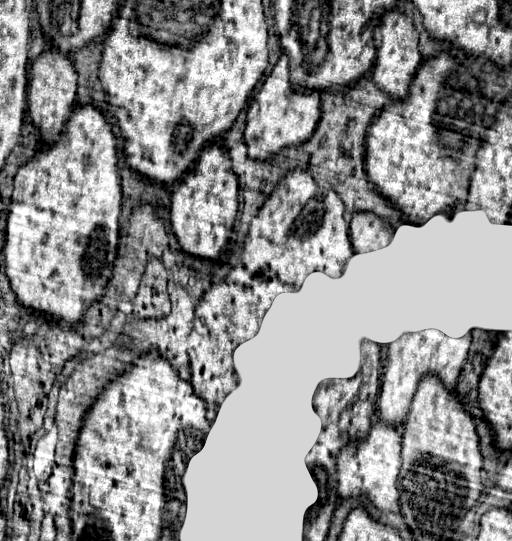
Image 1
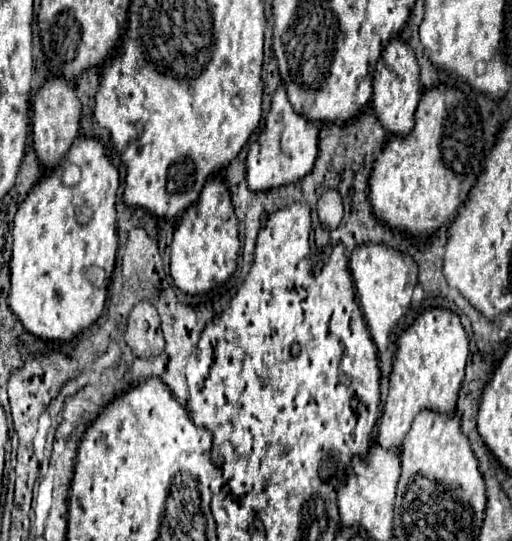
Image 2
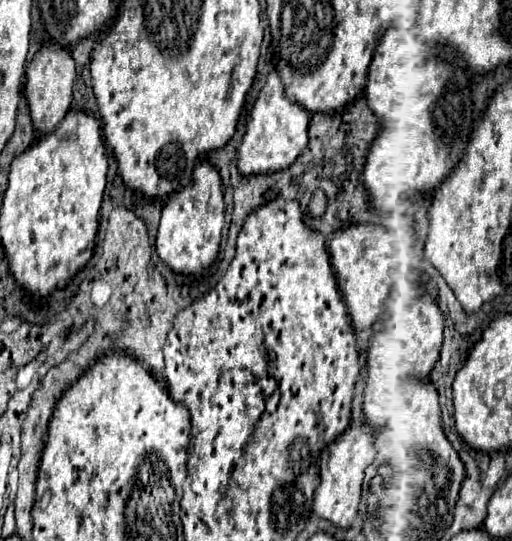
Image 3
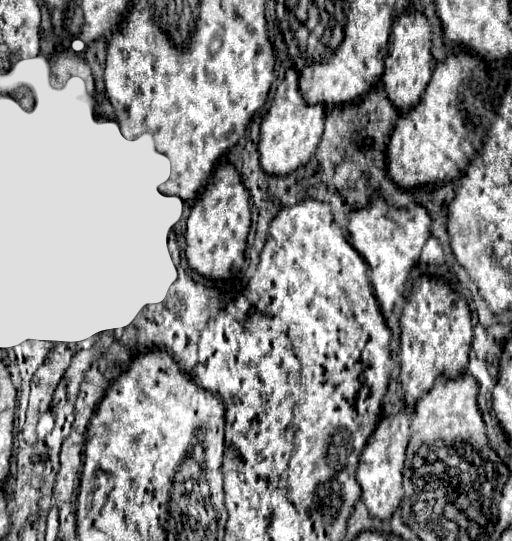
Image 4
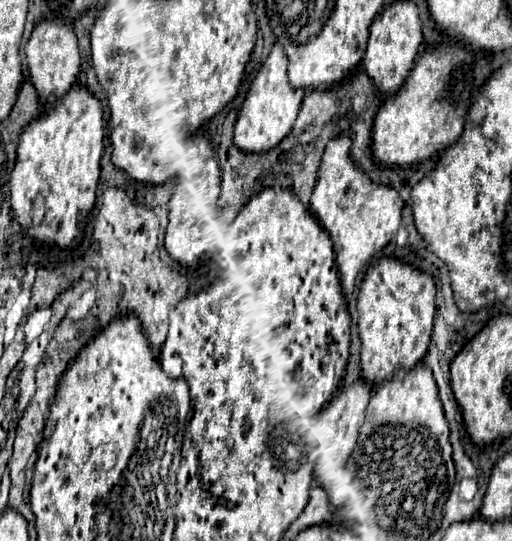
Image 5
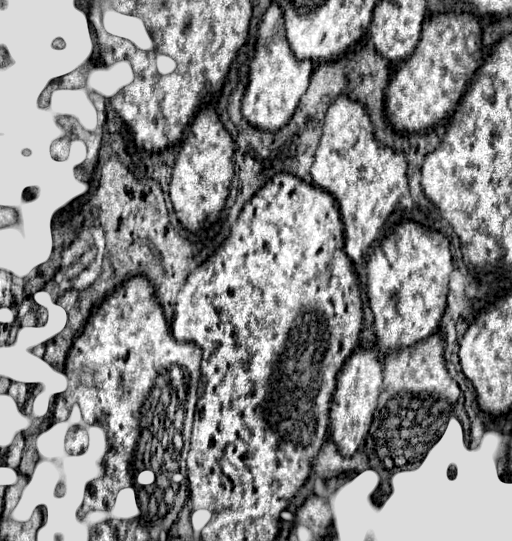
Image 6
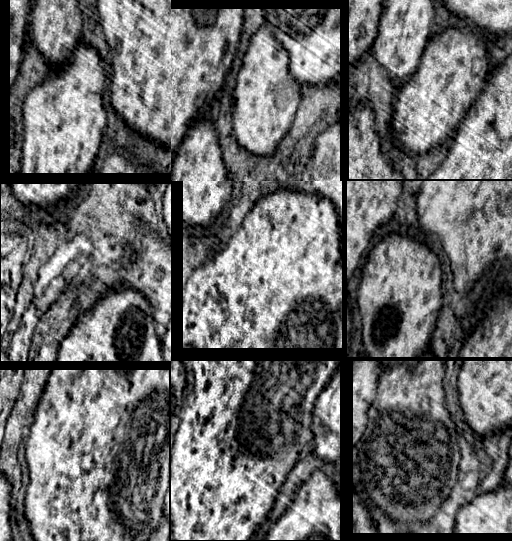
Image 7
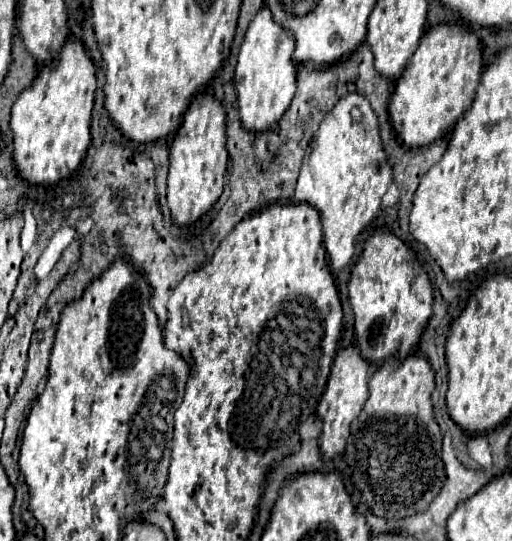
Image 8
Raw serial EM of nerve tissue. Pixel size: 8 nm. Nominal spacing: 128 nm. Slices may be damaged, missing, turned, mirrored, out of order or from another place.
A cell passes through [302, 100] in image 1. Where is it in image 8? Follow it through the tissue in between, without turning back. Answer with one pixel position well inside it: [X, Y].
[265, 78]

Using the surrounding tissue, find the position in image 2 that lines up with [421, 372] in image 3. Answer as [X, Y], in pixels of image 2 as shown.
[443, 389]

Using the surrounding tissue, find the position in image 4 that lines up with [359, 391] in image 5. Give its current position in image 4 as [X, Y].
[400, 399]

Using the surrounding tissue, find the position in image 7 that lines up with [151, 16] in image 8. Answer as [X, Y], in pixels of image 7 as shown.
[161, 8]

